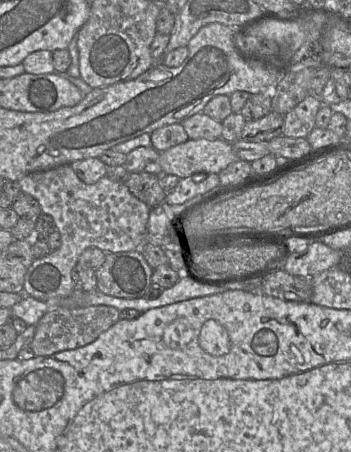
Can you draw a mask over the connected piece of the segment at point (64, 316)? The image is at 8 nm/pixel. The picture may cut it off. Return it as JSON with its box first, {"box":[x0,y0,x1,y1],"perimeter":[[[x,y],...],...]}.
{"box":[30,305,120,356],"perimeter":[[[93,305],[68,309],[58,307],[49,310],[35,325],[36,331],[30,344],[35,356],[51,356],[57,352],[85,346],[120,319],[120,311],[108,305]]]}

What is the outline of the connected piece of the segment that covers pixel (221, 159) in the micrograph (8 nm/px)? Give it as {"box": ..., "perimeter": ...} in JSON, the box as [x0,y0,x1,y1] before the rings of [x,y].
{"box":[160,138,237,179],"perimeter":[[[223,138],[189,139],[185,143],[160,152],[163,174],[176,175],[180,179],[195,173],[218,174],[237,160],[232,144]]]}

